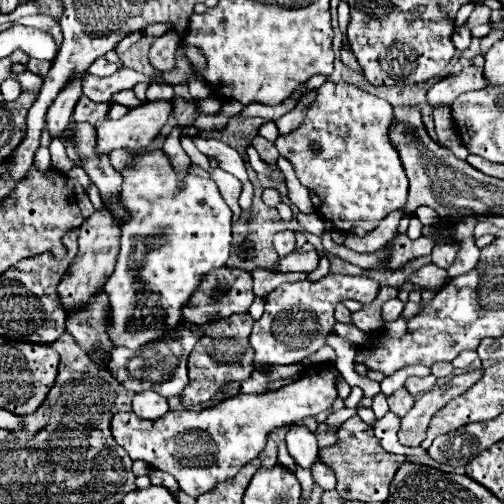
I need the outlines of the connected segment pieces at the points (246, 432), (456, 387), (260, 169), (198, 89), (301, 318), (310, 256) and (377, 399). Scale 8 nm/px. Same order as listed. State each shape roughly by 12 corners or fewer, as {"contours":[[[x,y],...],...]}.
{"contours":[[[334,364],[278,392],[110,430],[198,498],[338,398]],[[482,370],[422,394],[402,418],[400,444],[420,446],[432,416],[466,392]],[[249,145],[247,149],[250,166],[256,174],[268,176],[268,168],[256,154],[256,150]],[[190,80],[192,98],[210,96],[210,88],[202,80]],[[328,274],[266,296],[256,364],[296,364],[326,344],[342,300],[380,284]],[[292,252],[280,256],[272,272],[312,272],[318,254]],[[378,393],[371,408],[376,419],[383,418],[389,411],[387,398]]]}

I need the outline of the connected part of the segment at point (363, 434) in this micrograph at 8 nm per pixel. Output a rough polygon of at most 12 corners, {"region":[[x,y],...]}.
{"region":[[358,416],[320,458],[344,500],[386,502],[404,456]]}

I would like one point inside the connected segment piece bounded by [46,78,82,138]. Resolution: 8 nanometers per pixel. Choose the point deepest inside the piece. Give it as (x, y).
(59, 113)

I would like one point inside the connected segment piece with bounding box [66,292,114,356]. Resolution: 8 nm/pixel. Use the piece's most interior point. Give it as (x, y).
(88, 326)

